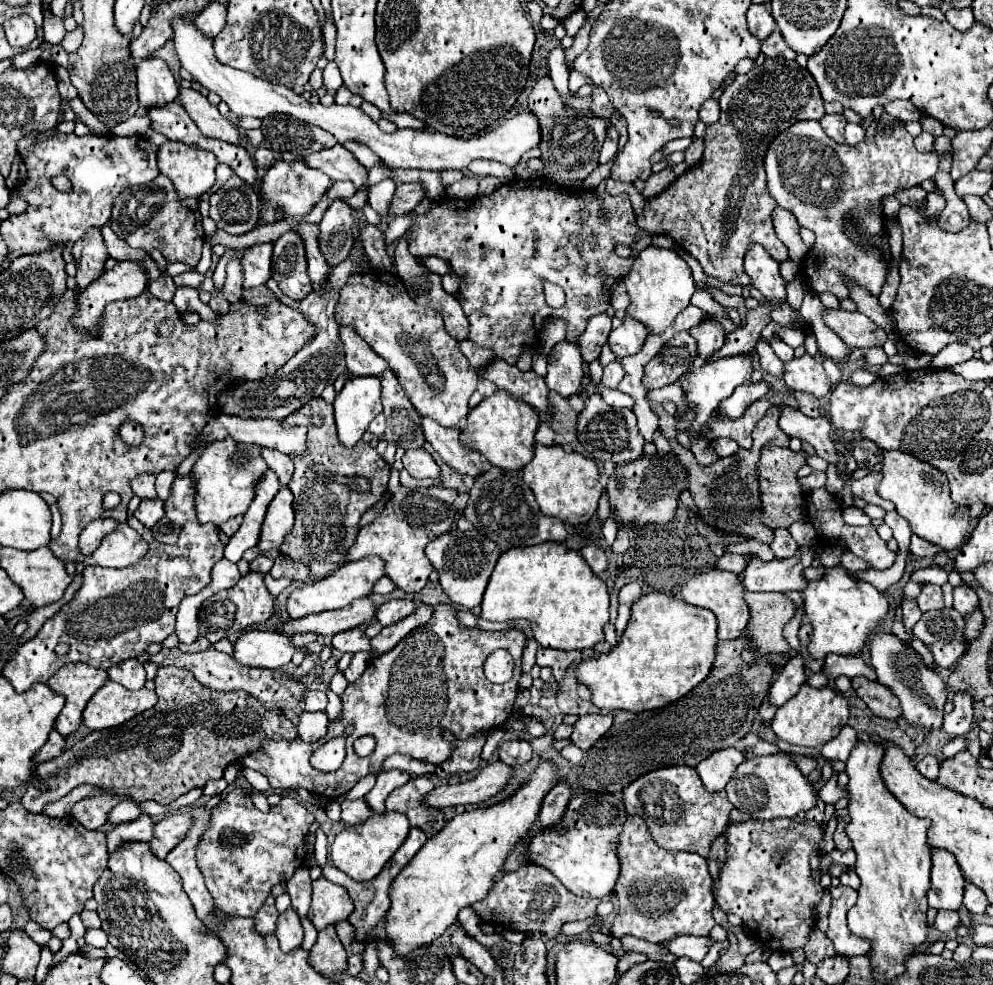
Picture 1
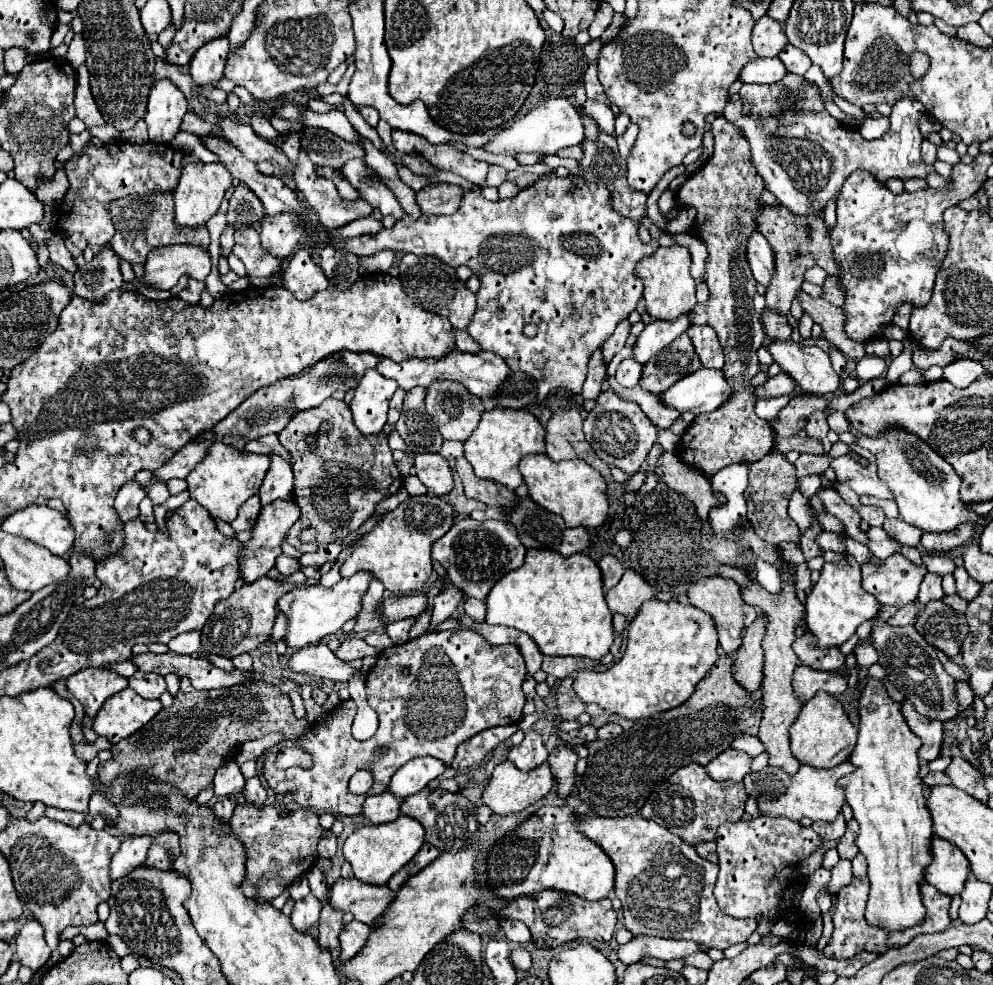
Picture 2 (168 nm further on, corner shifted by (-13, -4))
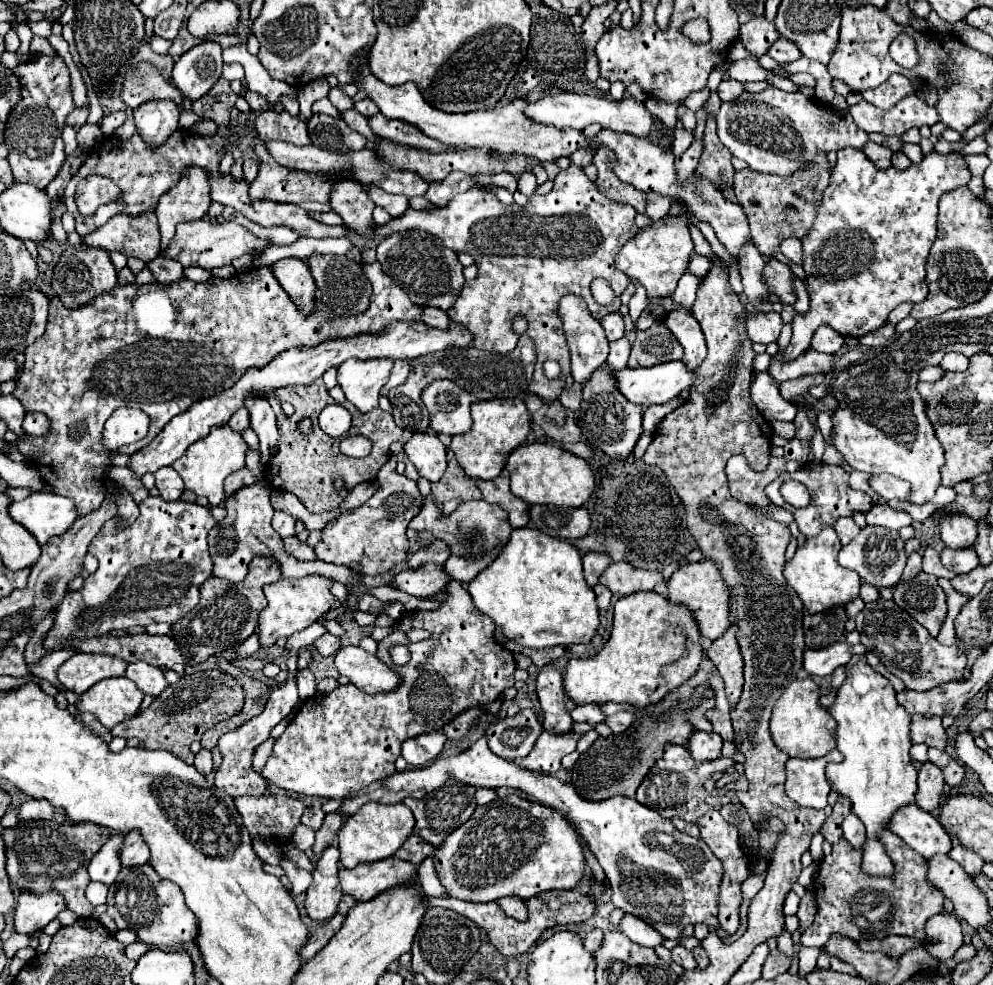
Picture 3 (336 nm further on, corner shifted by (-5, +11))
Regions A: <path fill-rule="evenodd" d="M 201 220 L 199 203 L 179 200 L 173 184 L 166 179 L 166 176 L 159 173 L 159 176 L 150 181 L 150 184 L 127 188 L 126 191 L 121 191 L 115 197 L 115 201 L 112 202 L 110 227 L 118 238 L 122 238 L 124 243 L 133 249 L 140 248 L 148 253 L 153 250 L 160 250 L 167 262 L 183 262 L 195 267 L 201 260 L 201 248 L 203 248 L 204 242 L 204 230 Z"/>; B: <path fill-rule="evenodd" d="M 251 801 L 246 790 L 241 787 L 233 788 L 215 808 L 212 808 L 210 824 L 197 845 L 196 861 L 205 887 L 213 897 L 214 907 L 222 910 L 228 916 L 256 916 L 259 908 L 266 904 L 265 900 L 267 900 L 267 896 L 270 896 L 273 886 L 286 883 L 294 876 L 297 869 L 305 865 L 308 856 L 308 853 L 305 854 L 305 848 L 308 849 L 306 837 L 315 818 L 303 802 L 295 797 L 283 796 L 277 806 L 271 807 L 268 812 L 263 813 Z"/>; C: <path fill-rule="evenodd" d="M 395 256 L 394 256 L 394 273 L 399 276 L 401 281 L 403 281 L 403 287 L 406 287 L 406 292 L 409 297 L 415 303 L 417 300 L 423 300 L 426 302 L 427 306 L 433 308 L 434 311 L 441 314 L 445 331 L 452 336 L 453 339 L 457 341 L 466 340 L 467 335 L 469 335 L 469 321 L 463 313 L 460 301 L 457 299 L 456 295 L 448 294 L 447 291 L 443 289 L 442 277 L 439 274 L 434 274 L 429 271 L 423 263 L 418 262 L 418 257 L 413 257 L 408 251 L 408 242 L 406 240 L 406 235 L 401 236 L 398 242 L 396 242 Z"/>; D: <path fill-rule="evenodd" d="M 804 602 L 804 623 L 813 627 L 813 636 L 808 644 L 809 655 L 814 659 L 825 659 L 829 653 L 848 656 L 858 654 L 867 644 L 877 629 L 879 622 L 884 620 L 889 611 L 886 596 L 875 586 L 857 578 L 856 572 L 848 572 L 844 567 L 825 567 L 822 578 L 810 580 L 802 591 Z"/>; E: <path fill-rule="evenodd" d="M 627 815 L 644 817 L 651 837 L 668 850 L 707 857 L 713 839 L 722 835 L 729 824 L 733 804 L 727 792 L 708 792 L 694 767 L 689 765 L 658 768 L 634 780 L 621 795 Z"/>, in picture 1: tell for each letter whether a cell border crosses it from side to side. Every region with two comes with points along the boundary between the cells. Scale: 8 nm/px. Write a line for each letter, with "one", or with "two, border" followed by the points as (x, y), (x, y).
A: one
B: one
C: one
D: one
E: one

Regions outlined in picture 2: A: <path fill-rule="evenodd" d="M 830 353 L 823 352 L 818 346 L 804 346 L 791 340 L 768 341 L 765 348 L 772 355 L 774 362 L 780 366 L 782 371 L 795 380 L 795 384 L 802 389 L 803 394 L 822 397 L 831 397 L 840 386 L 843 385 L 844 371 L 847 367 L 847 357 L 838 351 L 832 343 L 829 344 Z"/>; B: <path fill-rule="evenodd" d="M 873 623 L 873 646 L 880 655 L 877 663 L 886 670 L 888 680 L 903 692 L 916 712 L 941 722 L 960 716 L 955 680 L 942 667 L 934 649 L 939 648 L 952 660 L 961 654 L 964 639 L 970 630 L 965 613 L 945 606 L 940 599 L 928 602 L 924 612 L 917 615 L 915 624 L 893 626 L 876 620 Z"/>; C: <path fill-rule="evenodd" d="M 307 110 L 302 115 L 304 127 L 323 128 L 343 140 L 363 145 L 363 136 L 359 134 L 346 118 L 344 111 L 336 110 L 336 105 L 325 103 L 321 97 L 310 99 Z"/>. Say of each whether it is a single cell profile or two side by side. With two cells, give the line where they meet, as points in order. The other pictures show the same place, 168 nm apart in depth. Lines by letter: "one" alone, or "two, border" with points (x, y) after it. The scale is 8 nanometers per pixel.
A: two, border (829, 354), (831, 367), (842, 376)
B: two, border (915, 624), (915, 629), (935, 647)
C: two, border (308, 109), (318, 113), (335, 109)

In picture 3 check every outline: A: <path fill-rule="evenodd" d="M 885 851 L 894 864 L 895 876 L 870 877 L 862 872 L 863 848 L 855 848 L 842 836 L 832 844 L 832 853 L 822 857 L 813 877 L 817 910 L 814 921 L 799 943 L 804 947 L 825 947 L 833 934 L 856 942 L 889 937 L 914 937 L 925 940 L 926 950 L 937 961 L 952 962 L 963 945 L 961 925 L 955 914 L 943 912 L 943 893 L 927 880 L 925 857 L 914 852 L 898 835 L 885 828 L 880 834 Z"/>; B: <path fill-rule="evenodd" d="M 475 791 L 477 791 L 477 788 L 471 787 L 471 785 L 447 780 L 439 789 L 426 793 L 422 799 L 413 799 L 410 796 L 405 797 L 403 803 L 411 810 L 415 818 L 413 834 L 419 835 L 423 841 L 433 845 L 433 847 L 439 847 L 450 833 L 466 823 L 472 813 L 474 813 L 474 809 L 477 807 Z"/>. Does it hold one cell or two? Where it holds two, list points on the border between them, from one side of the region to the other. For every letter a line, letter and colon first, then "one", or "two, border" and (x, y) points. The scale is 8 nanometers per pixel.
A: two, border (943, 912), (934, 914), (925, 923), (925, 939)
B: one

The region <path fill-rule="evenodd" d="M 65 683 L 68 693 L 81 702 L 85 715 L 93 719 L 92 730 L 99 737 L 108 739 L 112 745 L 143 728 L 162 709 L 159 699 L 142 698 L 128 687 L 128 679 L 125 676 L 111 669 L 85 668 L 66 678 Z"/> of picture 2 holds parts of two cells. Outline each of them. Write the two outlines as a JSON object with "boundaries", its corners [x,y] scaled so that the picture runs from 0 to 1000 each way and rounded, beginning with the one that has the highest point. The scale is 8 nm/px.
{"boundaries":[[[[90,677],[65,689],[68,704],[81,712],[86,726],[96,729],[111,707],[129,697],[129,689],[108,678]]],[[[130,697],[107,711],[94,729],[92,739],[114,756],[144,739],[161,720],[163,713],[160,710],[143,709]]]]}

